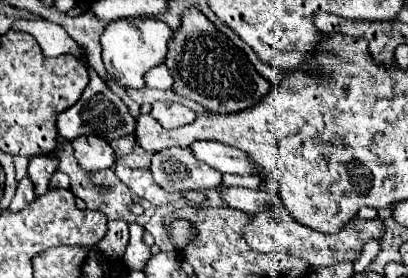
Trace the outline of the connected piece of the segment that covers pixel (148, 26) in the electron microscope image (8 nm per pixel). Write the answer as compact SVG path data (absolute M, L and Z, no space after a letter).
M121 18L103 30L100 37L103 46L103 62L111 78L125 88L145 88L145 72L165 62L173 30L155 18Z

